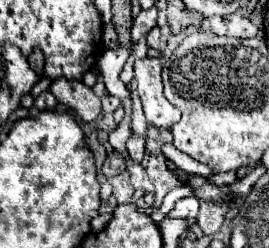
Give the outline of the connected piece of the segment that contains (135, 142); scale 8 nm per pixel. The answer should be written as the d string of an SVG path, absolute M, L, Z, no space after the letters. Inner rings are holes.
M132 136L126 142L126 148L128 148L128 156L140 164L144 158L144 152L146 152L146 140L142 136Z

